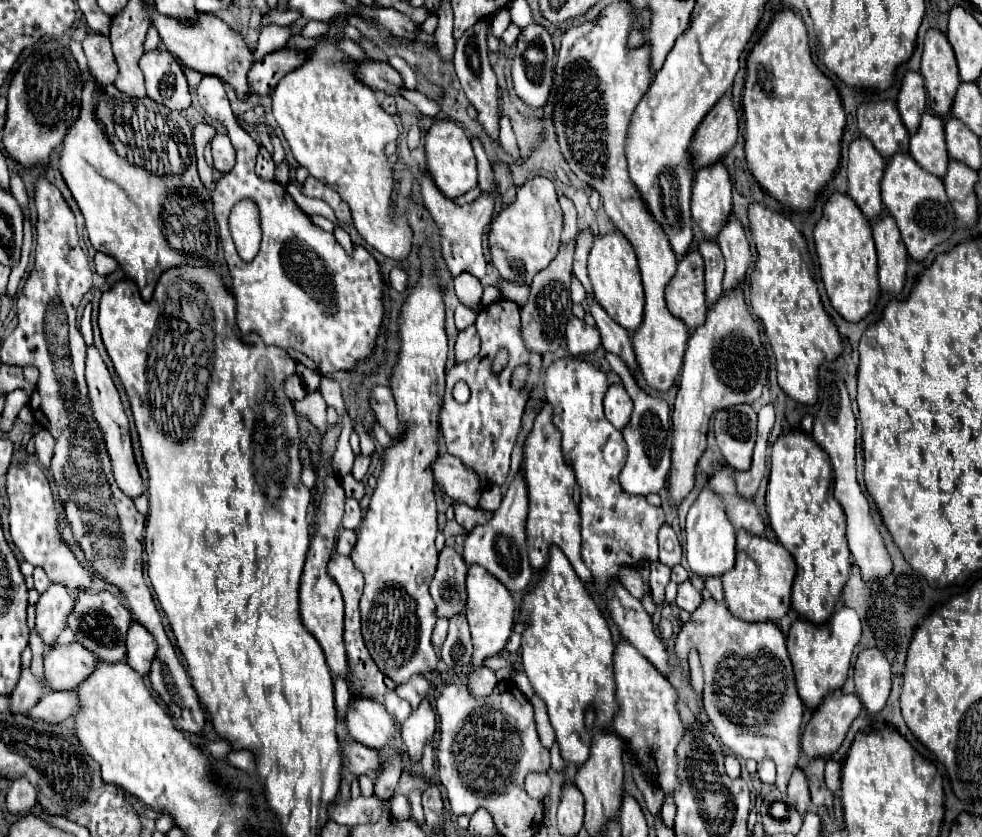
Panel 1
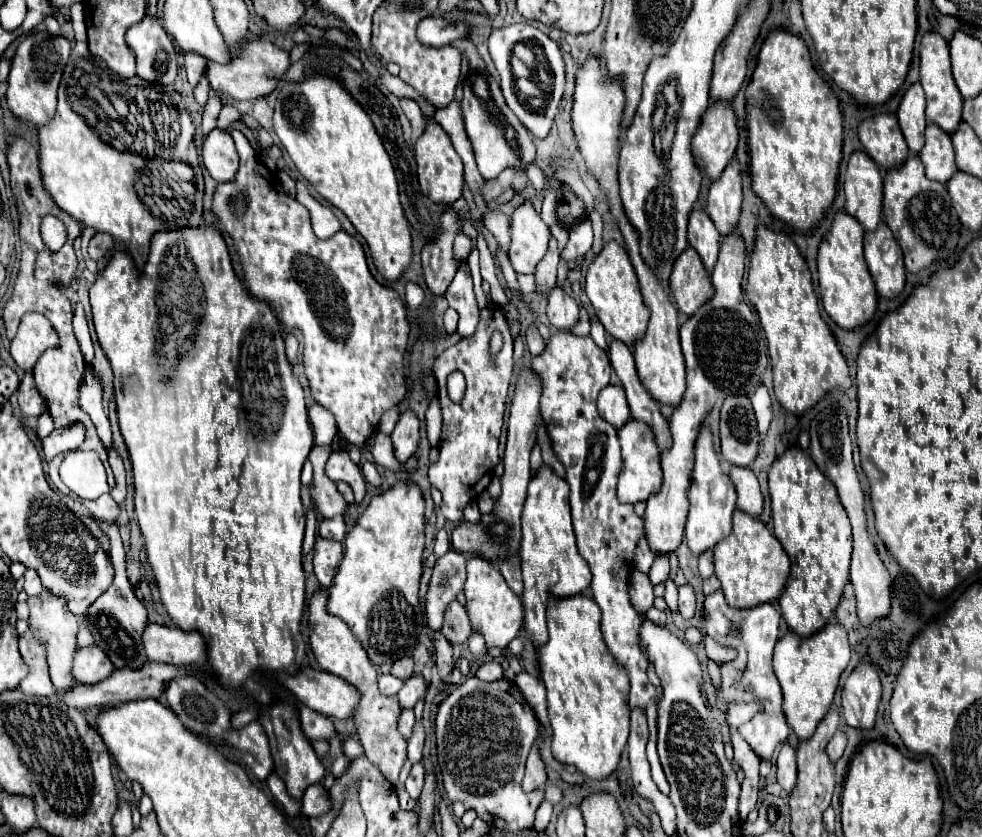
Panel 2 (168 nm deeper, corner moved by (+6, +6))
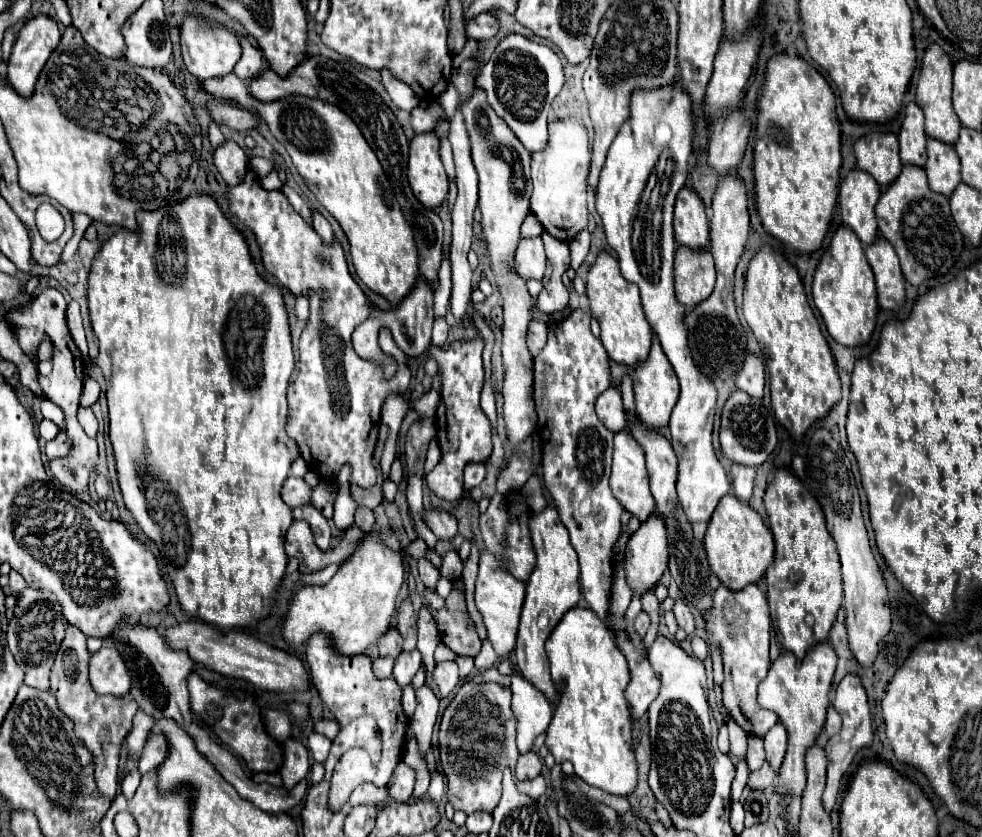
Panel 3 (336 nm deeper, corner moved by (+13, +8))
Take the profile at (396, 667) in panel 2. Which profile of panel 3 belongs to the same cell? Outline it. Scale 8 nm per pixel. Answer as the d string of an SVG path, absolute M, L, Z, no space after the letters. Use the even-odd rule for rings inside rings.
M389 630L381 640L379 640L379 654L381 656L391 656L397 658L403 652L403 638L397 630Z

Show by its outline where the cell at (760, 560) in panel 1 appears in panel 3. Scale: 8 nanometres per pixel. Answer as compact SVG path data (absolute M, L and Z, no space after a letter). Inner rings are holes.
M733 494L725 496L713 512L705 540L703 540L709 568L729 590L741 590L749 584L757 584L773 564L775 542L771 530L763 524L761 516L749 506L741 504L741 500L733 500Z

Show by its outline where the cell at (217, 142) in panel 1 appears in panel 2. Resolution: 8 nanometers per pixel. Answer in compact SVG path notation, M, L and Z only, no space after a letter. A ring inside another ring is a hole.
M212 130L204 140L202 148L204 164L210 176L218 182L228 182L236 176L236 166L240 166L240 158L234 148L234 140L226 130Z

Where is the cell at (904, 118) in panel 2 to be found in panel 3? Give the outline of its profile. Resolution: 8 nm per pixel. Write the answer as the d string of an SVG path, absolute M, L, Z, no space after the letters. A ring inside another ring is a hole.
M909 102L899 130L899 148L903 164L925 164L925 140L927 134L923 128L923 112L915 102Z

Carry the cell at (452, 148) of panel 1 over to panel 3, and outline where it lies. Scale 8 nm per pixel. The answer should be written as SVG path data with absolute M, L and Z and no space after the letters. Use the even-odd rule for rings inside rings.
M433 132L415 134L409 144L409 184L425 208L437 208L445 202L449 180L439 156L439 138Z

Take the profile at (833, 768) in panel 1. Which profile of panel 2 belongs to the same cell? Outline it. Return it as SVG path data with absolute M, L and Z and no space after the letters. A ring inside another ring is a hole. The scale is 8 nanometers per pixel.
M838 730L838 732L834 734L834 738L830 740L830 744L828 744L828 756L830 756L830 760L836 762L836 760L842 756L844 748L846 748L846 736L844 736L842 730Z

